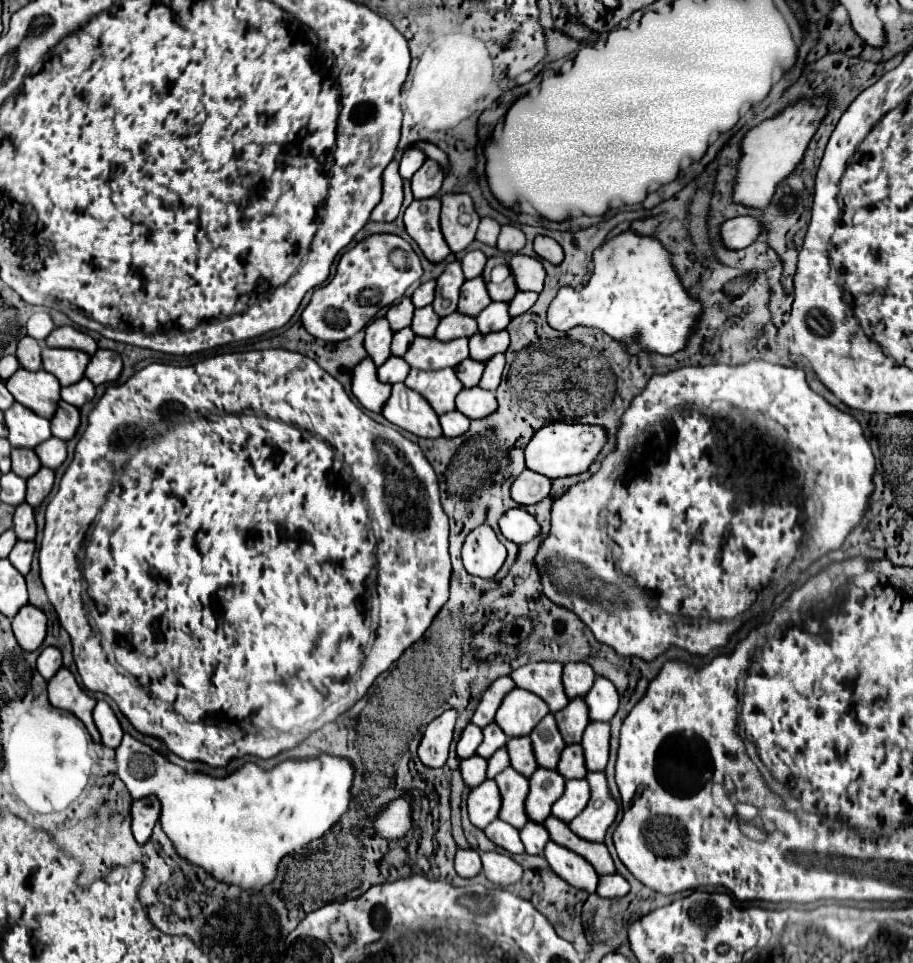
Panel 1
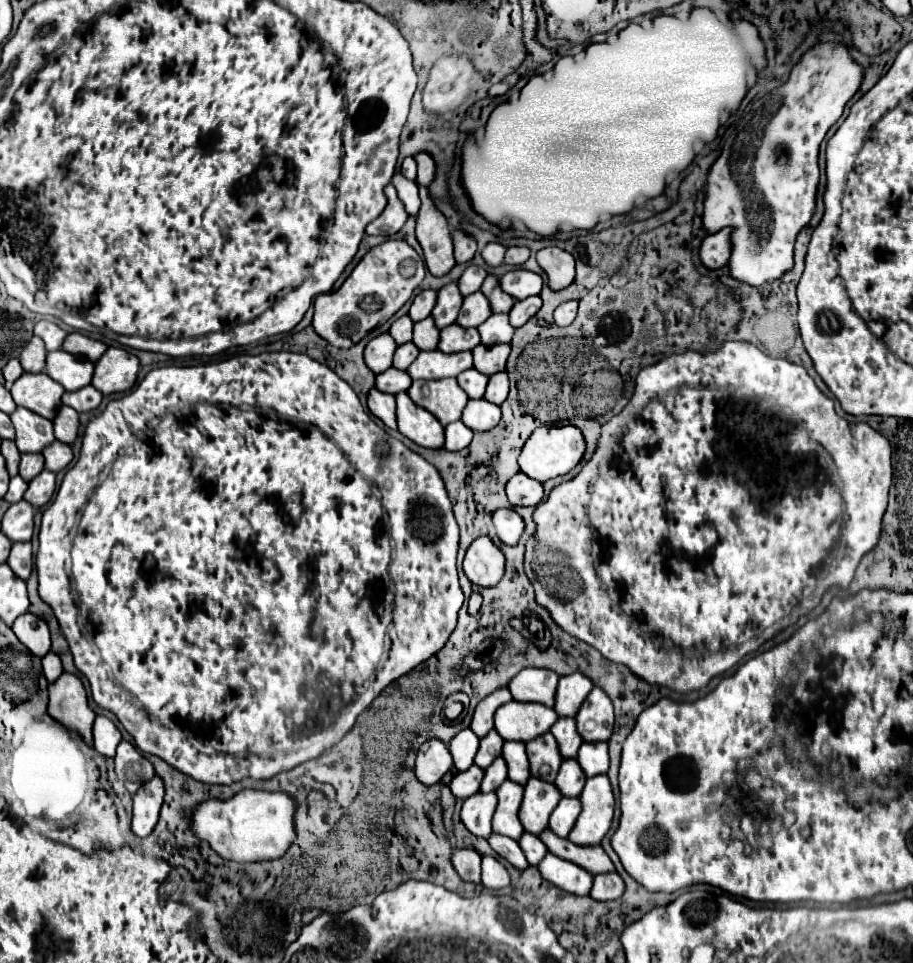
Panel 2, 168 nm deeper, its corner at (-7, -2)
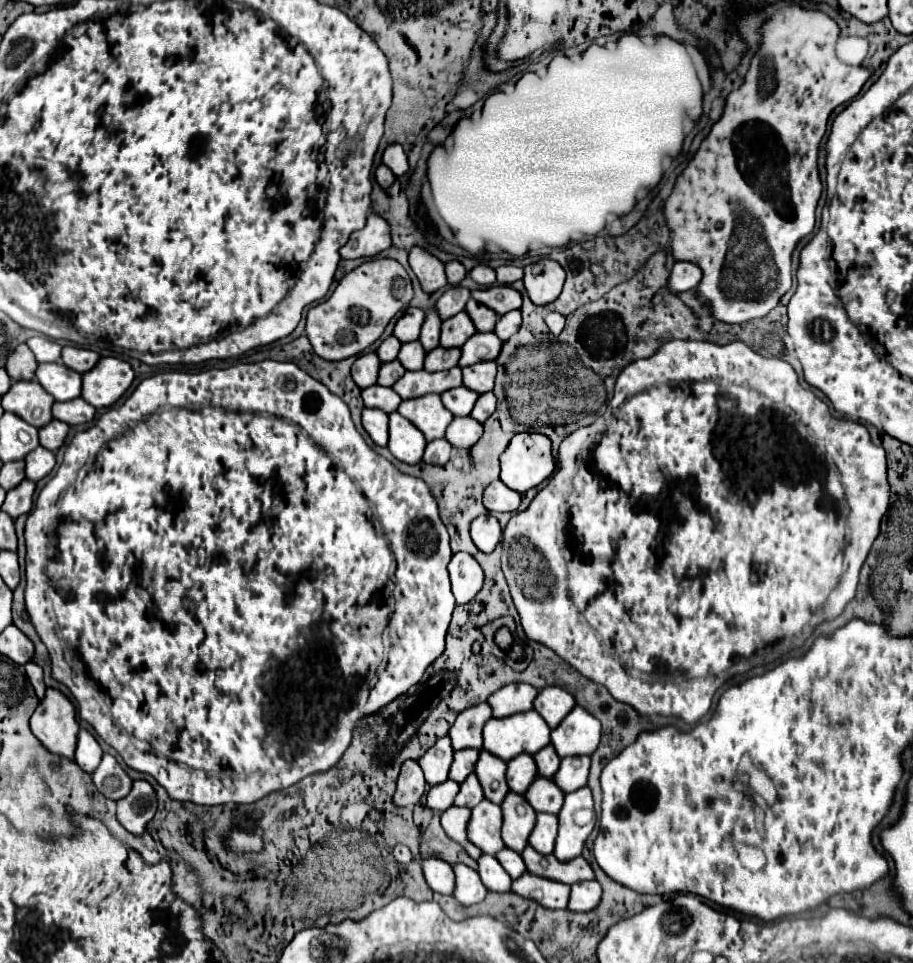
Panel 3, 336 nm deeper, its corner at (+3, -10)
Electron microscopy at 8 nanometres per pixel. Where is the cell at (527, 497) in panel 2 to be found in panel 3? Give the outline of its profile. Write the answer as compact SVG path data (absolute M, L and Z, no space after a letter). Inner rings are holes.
M501 480L491 482L483 492L483 506L489 512L517 512L521 502L519 492L507 488Z

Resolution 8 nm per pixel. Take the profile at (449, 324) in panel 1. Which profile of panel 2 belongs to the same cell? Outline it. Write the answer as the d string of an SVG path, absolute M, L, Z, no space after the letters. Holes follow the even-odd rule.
M451 324L441 330L441 340L439 340L439 350L441 352L463 352L463 350L473 350L481 342L477 328L463 328L459 324Z

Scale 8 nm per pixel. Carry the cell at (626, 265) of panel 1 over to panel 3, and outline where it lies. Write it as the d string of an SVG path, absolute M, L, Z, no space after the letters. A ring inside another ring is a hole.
M545 312L545 324L549 326L549 330L555 336L559 336L561 330L563 330L563 326L565 326L565 316L561 316L557 312Z

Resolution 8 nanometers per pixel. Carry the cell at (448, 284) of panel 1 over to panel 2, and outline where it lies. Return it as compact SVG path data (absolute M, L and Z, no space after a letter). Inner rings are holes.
M451 282L451 284L443 286L443 288L439 290L435 310L431 312L433 318L435 318L435 324L437 324L439 328L445 328L445 326L453 324L453 322L457 320L457 314L459 314L459 310L461 310L461 304L463 304L463 296L459 294L457 282Z

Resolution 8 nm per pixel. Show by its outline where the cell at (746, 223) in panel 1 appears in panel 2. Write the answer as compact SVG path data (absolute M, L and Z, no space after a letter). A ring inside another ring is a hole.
M731 228L709 234L701 244L701 262L707 268L723 268L731 256Z

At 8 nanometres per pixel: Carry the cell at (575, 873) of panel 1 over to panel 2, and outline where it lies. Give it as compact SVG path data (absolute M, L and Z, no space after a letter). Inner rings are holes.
M551 852L537 864L537 868L543 878L559 886L561 890L567 890L577 896L587 896L591 892L593 874L587 874L587 870L575 866L573 862L563 862L561 858L555 858Z

